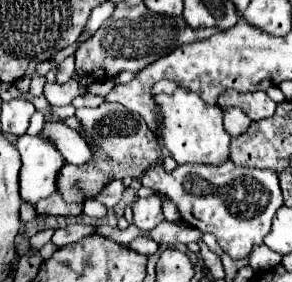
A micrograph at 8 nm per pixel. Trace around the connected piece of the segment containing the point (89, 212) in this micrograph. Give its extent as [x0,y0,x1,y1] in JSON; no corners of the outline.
[83,199,107,218]

